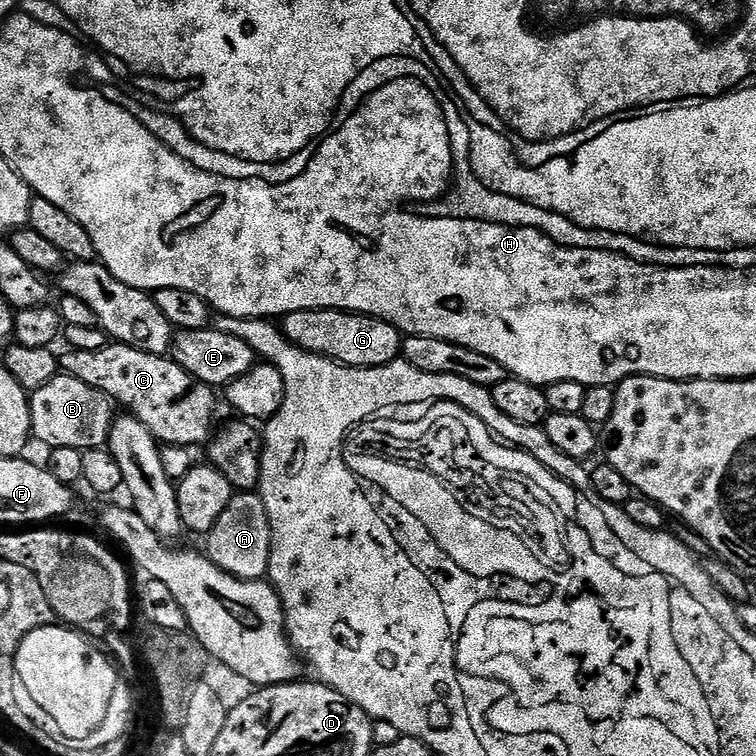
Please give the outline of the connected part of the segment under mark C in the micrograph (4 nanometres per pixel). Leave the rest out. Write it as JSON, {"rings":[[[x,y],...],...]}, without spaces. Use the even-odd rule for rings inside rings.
{"rings":[[[110,342],[102,350],[68,350],[62,356],[62,368],[65,373],[74,378],[82,378],[86,386],[94,386],[102,390],[121,409],[135,416],[146,430],[152,432],[153,438],[161,445],[183,444],[185,446],[203,445],[213,435],[212,423],[216,420],[217,393],[206,384],[199,384],[182,366],[175,364],[168,356],[146,354],[142,350],[134,350],[134,346]]]}

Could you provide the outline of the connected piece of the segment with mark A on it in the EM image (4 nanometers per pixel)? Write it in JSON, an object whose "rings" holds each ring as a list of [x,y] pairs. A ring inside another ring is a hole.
{"rings":[[[244,490],[233,495],[230,506],[222,510],[222,518],[206,533],[208,548],[206,555],[232,576],[243,580],[263,580],[268,574],[270,550],[272,549],[272,531],[266,514],[266,506],[255,491]]]}

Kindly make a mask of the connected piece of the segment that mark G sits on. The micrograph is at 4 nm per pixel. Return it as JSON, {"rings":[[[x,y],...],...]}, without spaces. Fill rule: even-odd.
{"rings":[[[334,308],[291,312],[290,315],[283,317],[282,331],[285,338],[294,346],[324,356],[328,360],[337,360],[348,368],[377,368],[392,364],[402,356],[402,334],[397,328],[390,326],[390,322],[373,316],[360,316],[357,312],[337,312]]]}

